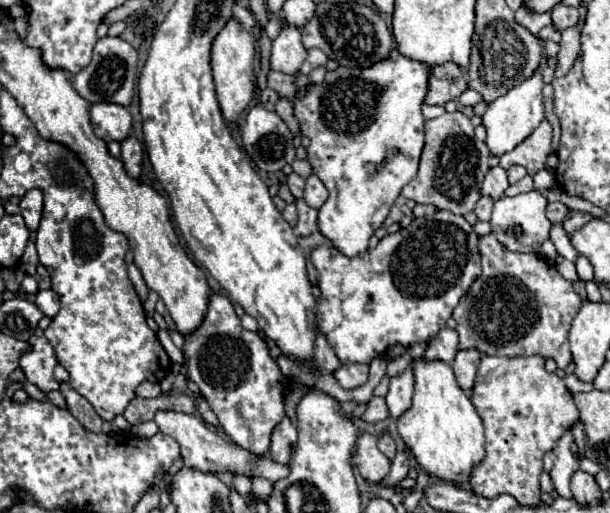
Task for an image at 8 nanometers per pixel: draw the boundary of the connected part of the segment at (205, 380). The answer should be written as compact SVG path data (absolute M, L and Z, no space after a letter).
M212 293L208 311L198 329L184 335L184 357L188 379L194 381L218 417L224 433L240 447L266 455L274 427L286 417L284 387L286 379L272 359L268 343L240 325L234 305L226 295Z

